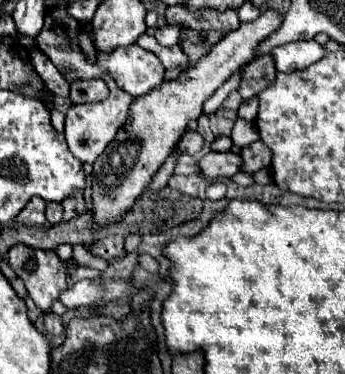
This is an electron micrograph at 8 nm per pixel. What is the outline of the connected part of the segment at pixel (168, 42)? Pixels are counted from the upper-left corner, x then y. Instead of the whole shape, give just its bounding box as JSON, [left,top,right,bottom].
[156,26,182,46]

